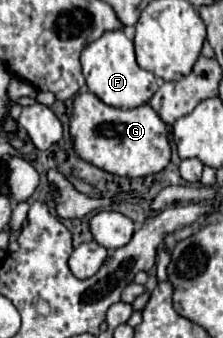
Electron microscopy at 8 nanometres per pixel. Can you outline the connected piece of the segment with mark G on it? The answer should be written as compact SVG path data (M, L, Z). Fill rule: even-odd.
M78 93L74 97L74 111L70 117L70 137L76 155L108 173L122 177L146 177L162 171L170 163L168 131L162 119L154 115L150 105L134 109L116 109L102 103L92 93Z

